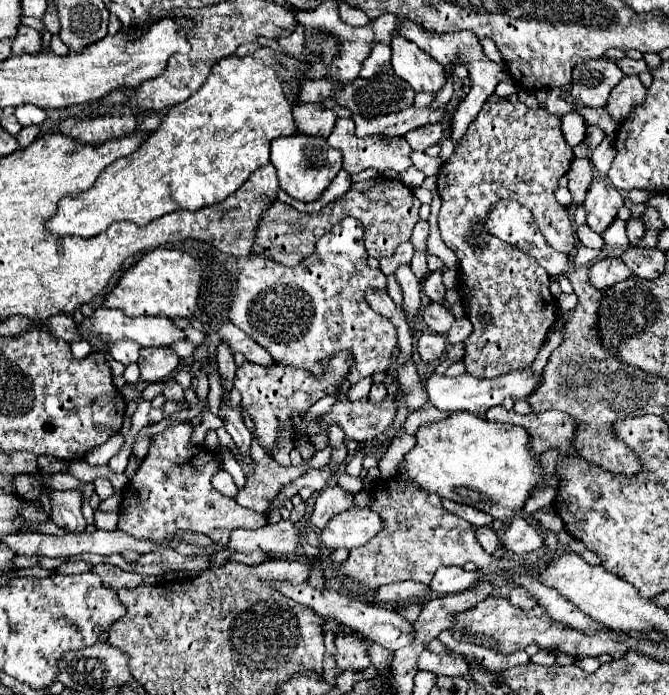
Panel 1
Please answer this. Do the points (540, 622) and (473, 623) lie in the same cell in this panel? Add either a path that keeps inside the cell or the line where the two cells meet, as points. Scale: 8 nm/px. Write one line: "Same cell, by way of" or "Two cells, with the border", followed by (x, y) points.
Same cell, by way of (517, 626)

